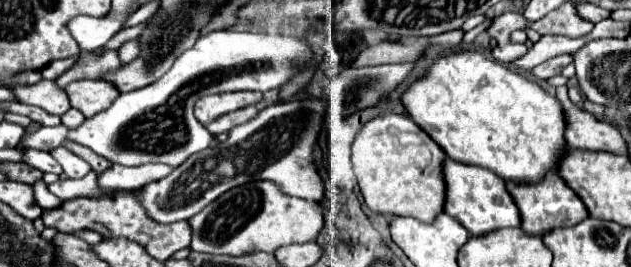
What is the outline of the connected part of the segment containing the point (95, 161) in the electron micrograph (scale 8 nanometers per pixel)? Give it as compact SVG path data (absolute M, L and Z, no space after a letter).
M67 141L65 143L65 147L69 147L75 155L79 155L79 157L83 157L97 173L101 173L101 171L105 171L105 169L109 169L111 167L111 163L109 161L105 161L103 157L99 157L97 153L93 153L91 149L85 149L83 145L79 145L79 143L75 143L75 141Z

